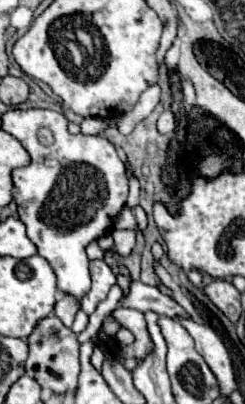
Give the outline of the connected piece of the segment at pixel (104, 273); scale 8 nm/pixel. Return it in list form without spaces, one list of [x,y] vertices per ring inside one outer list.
[[[92,261],[90,263],[92,273],[92,289],[86,299],[82,299],[82,311],[86,315],[92,315],[96,311],[96,305],[106,299],[112,285],[116,285],[116,275],[104,261]]]

